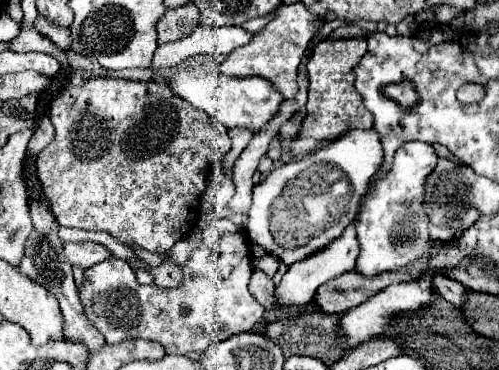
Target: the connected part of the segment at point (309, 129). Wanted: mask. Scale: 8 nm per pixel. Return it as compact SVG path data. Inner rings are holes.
M350 38L350 40L322 40L314 46L314 52L308 60L308 102L306 102L306 118L302 120L300 132L292 138L290 154L302 158L322 146L334 142L334 138L346 134L346 130L370 130L372 128L372 114L362 106L360 96L354 92L352 74L346 68L352 68L360 62L366 54L366 40L364 38Z

